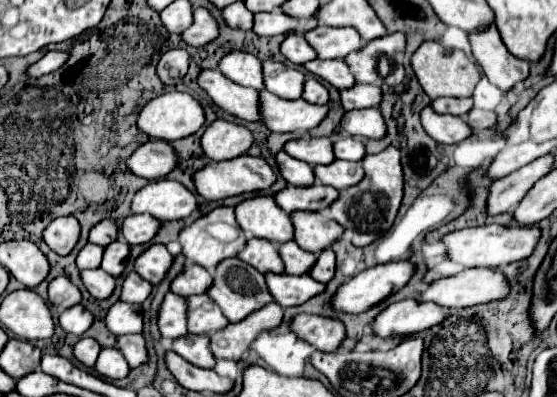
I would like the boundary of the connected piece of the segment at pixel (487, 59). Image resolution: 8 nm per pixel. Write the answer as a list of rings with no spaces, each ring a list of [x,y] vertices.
[[[496,25],[472,33],[470,47],[476,63],[484,69],[488,81],[504,93],[530,75],[530,63],[508,55],[508,49],[504,47],[504,43],[500,43],[500,33],[496,31]]]

